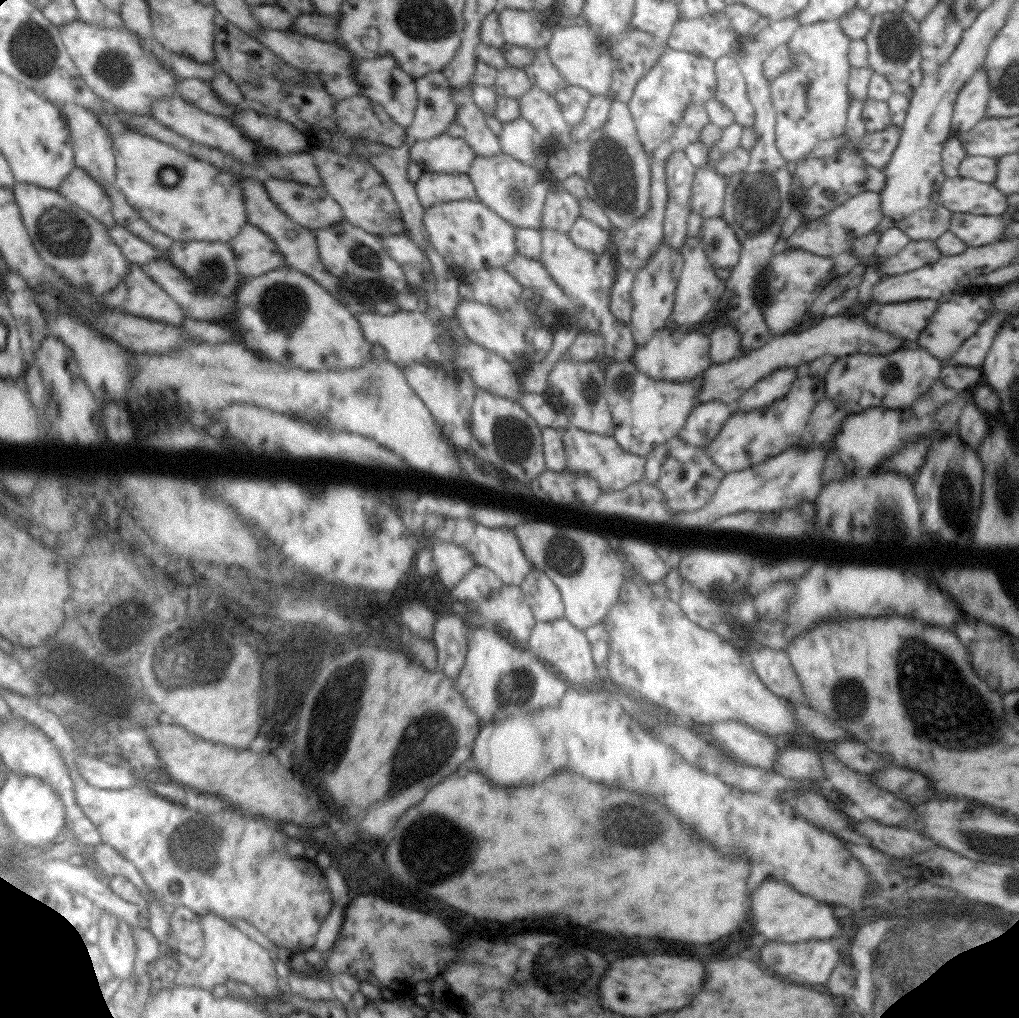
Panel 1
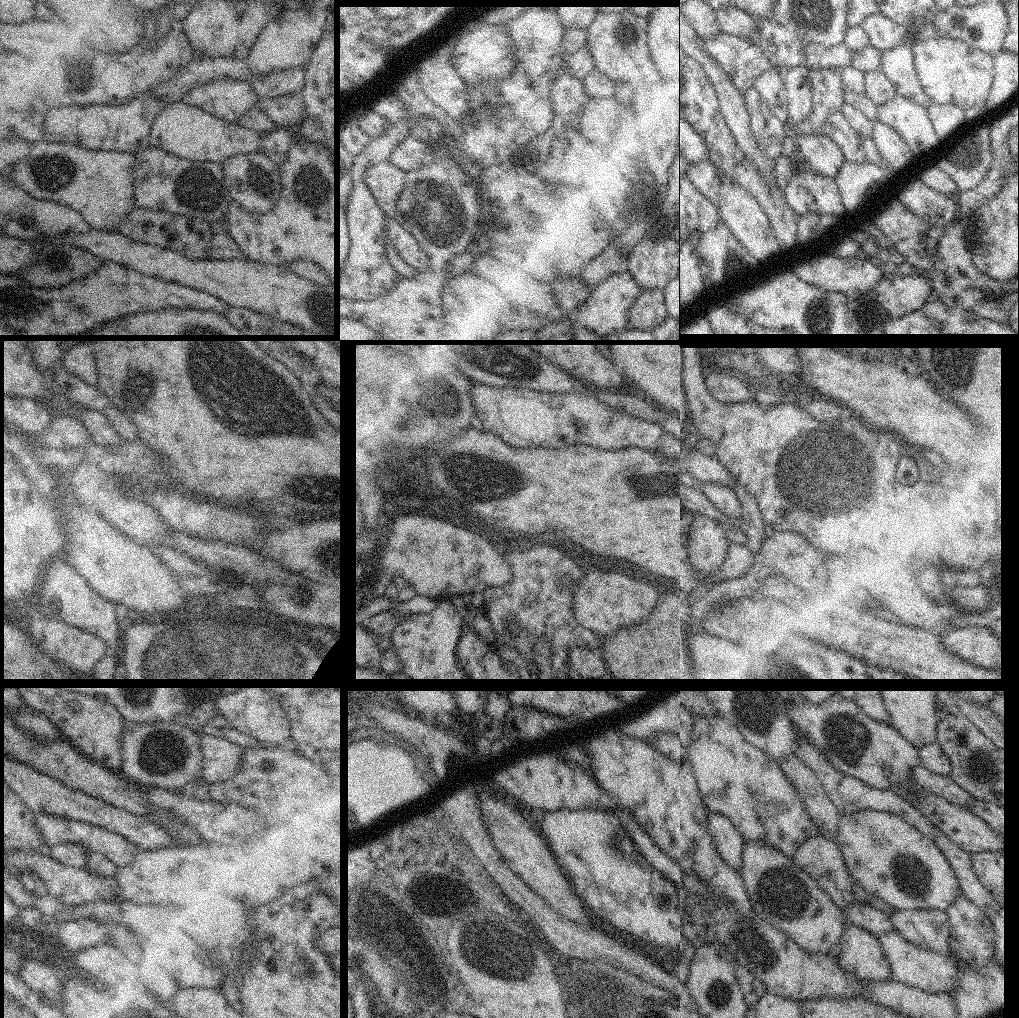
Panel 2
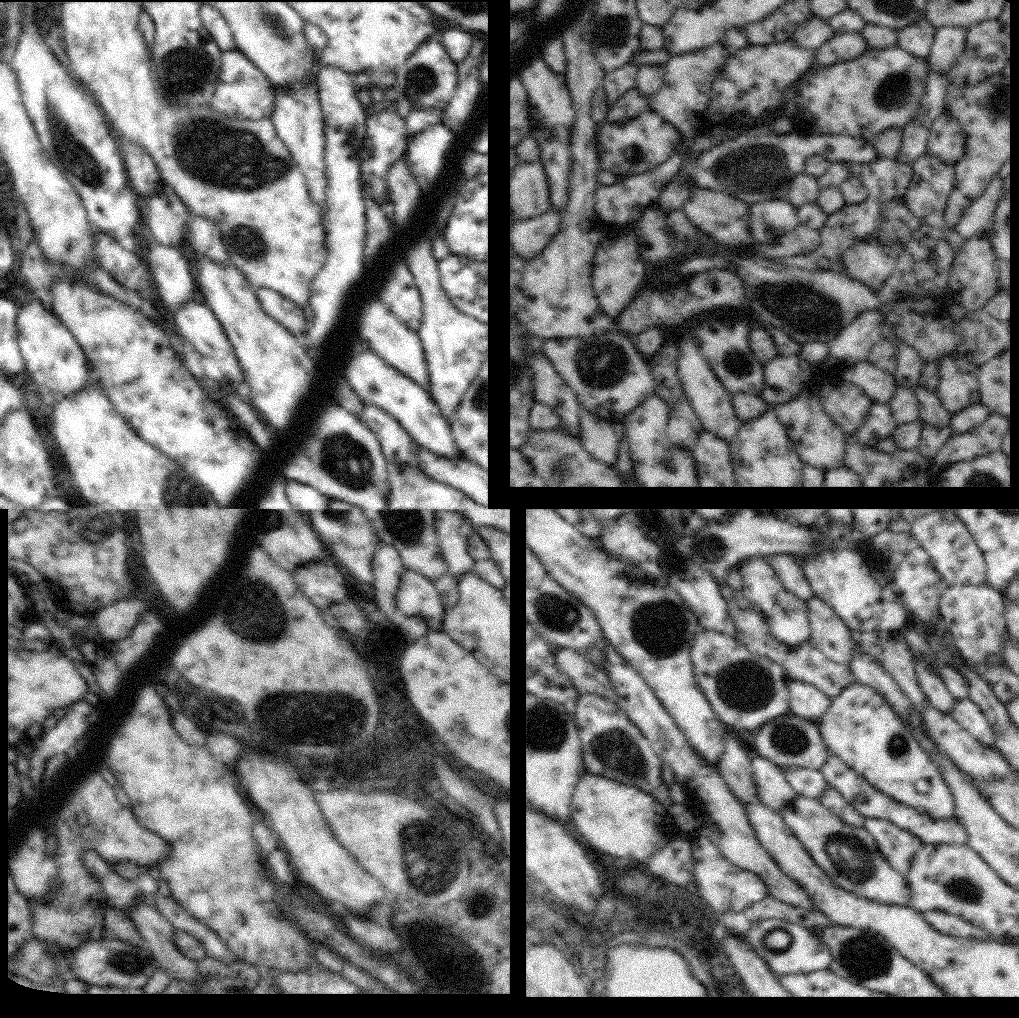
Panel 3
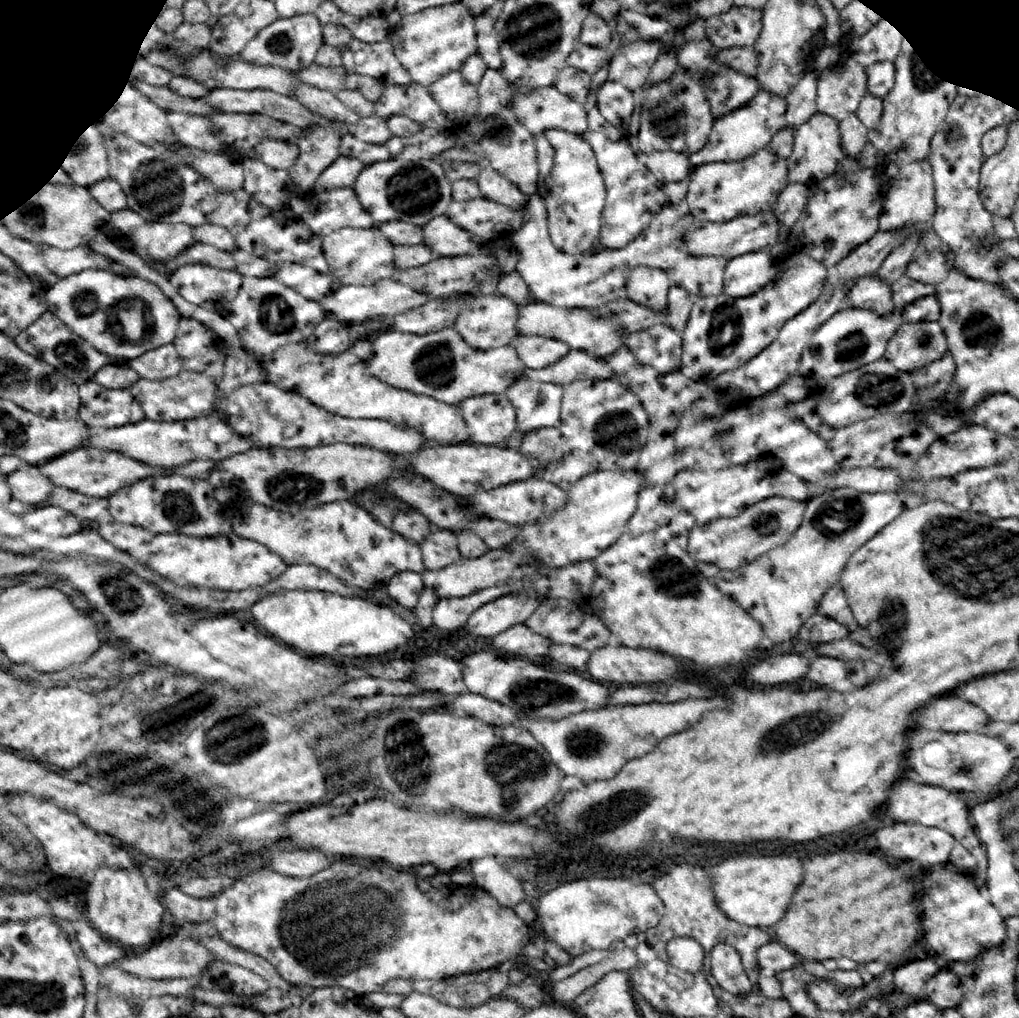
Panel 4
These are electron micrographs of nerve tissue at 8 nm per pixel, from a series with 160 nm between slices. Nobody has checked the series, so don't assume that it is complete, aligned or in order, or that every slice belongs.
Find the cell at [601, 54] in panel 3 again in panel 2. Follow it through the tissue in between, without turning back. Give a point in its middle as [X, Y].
[647, 311]

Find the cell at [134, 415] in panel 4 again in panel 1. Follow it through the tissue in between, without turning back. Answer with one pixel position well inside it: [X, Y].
[137, 294]

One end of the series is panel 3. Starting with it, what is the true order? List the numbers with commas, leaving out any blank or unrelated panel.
3, 1, 2, 4

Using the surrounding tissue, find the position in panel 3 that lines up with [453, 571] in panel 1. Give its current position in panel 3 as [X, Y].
[403, 585]

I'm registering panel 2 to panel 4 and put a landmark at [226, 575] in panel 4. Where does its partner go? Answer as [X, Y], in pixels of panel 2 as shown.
[553, 778]

